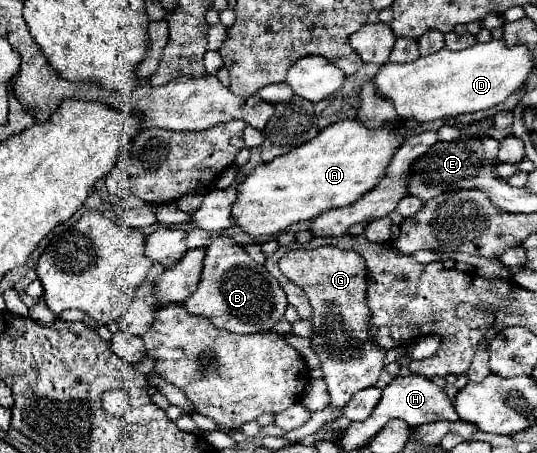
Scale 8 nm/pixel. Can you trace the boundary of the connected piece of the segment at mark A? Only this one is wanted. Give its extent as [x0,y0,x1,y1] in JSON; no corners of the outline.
[231,121,405,243]

